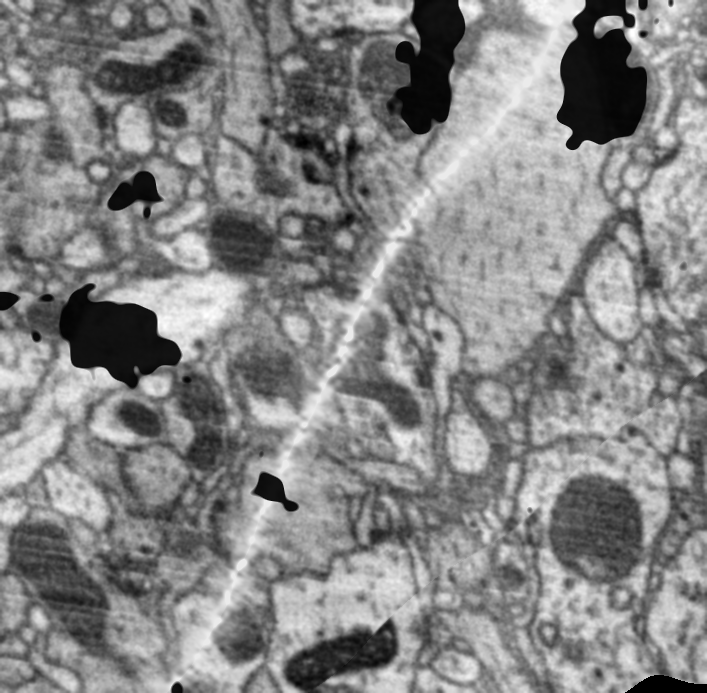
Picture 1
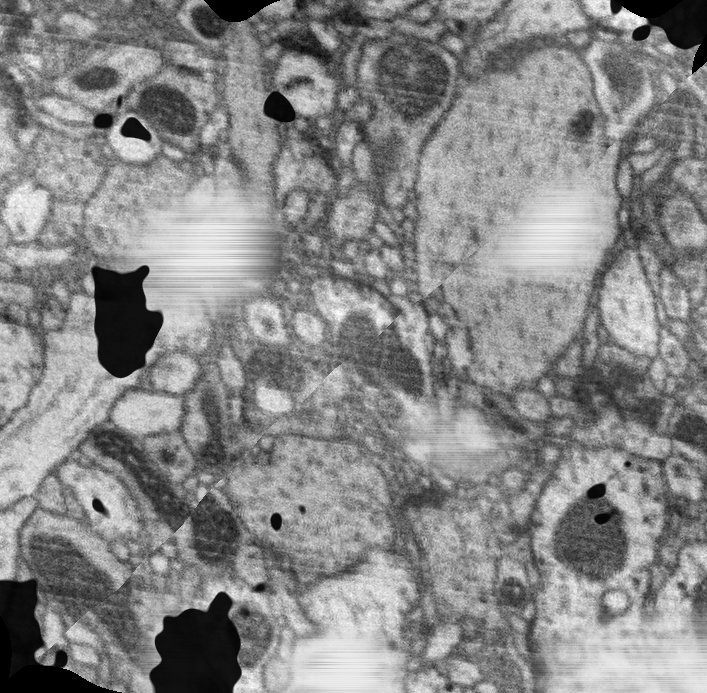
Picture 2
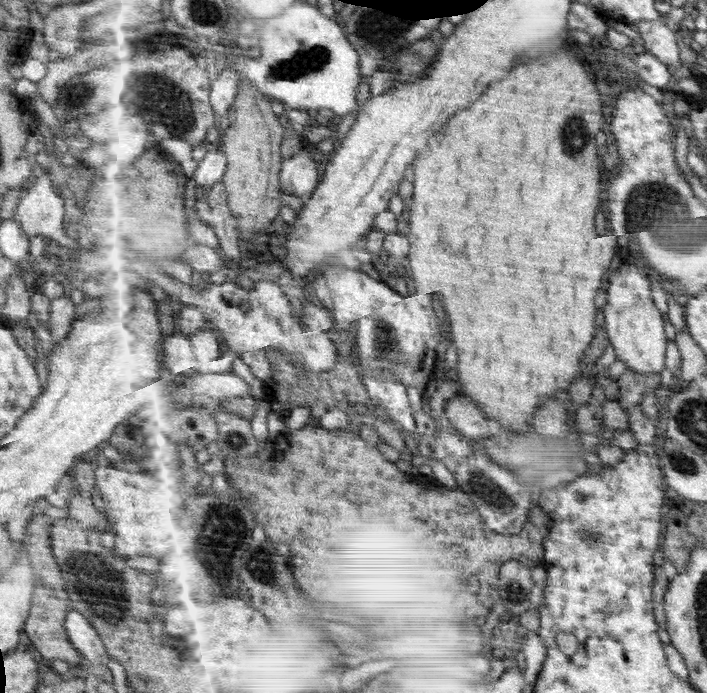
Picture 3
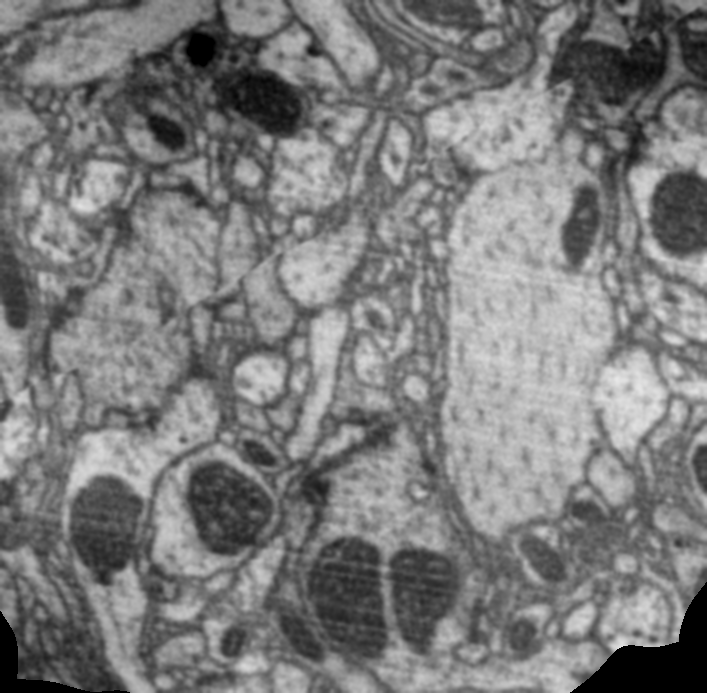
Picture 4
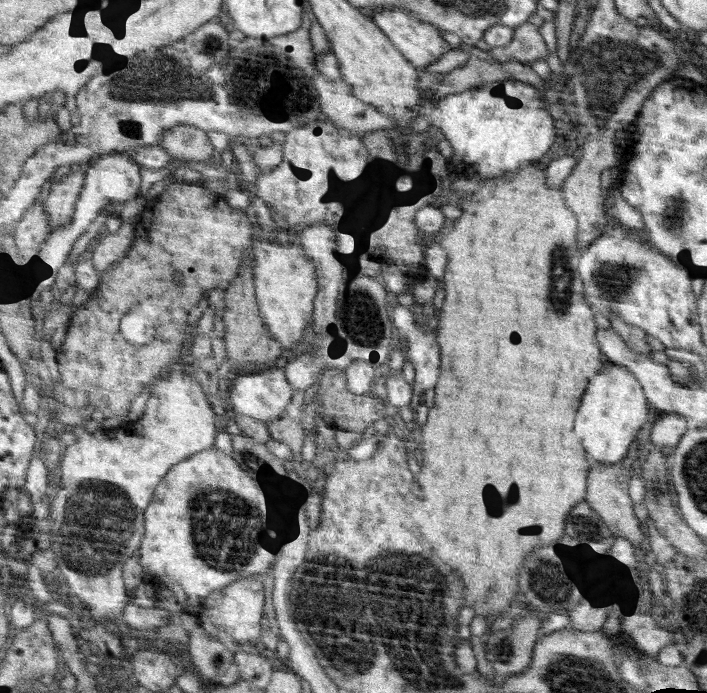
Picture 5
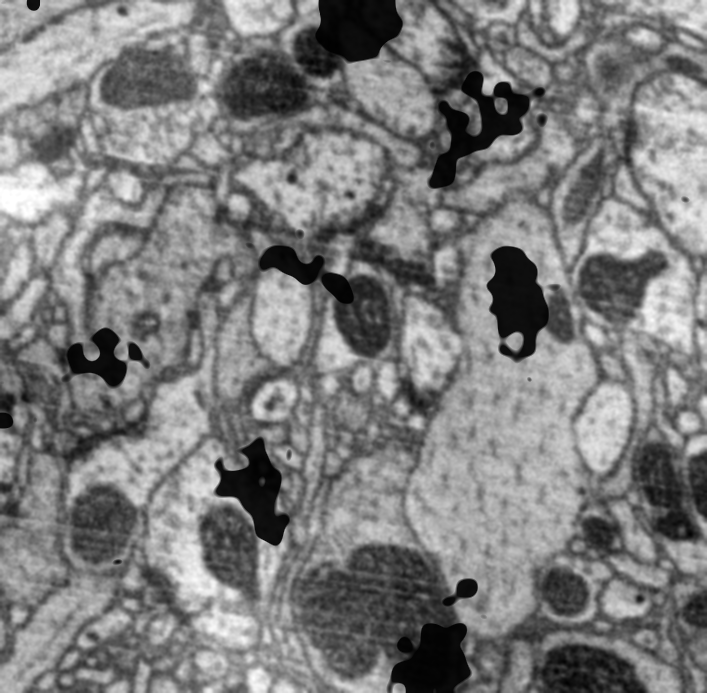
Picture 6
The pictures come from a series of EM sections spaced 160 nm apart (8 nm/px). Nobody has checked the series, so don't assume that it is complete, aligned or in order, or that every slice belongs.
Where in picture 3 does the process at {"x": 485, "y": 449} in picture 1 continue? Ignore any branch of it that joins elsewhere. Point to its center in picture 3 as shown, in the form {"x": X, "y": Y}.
{"x": 468, "y": 419}

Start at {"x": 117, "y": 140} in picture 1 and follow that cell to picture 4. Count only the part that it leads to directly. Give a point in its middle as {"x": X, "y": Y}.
{"x": 98, "y": 182}

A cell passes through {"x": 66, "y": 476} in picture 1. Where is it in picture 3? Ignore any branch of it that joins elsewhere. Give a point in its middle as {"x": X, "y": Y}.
{"x": 145, "y": 515}

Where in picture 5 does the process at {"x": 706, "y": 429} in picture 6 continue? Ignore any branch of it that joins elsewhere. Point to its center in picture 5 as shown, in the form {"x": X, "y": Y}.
{"x": 701, "y": 409}

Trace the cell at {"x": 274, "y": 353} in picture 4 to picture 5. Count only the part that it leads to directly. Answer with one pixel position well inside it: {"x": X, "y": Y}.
{"x": 263, "y": 396}

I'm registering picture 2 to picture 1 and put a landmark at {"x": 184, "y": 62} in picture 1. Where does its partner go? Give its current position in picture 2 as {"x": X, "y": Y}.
{"x": 189, "y": 55}

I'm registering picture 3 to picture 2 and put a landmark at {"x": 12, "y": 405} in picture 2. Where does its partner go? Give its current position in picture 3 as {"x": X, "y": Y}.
{"x": 11, "y": 411}

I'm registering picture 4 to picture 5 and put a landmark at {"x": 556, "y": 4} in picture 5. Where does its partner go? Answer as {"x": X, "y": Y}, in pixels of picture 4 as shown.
{"x": 543, "y": 11}

